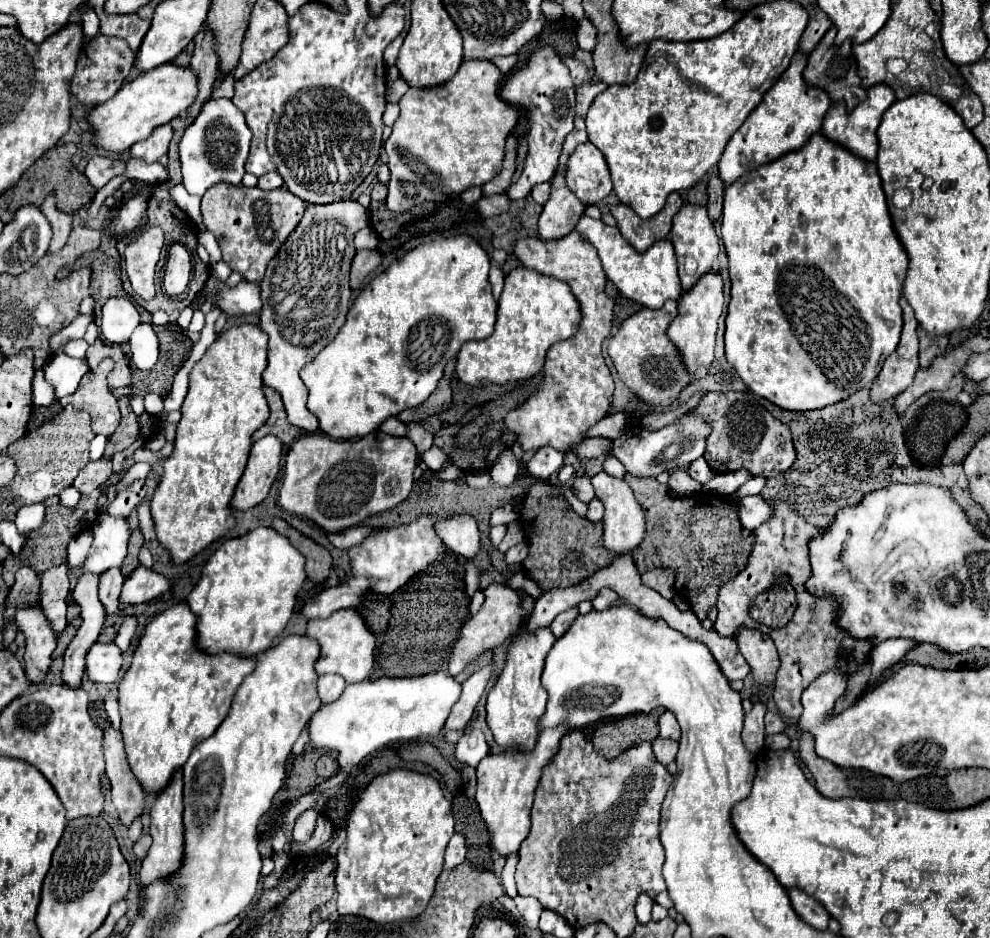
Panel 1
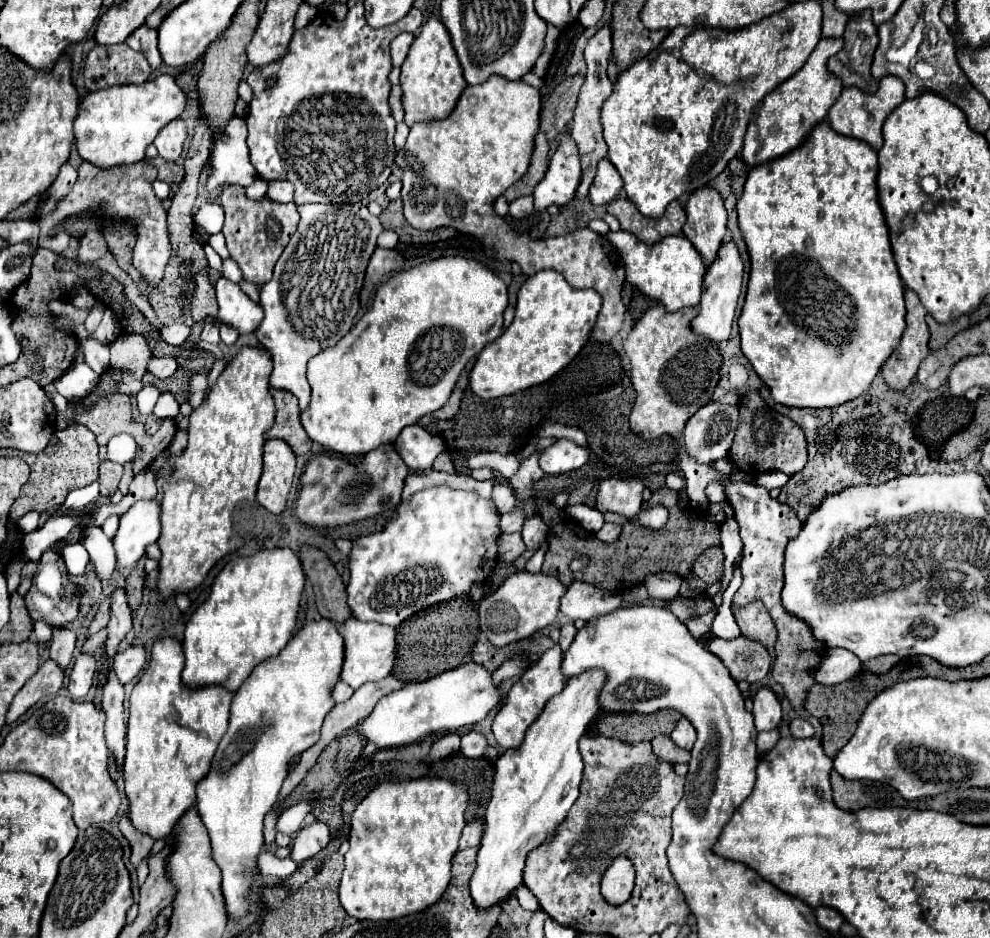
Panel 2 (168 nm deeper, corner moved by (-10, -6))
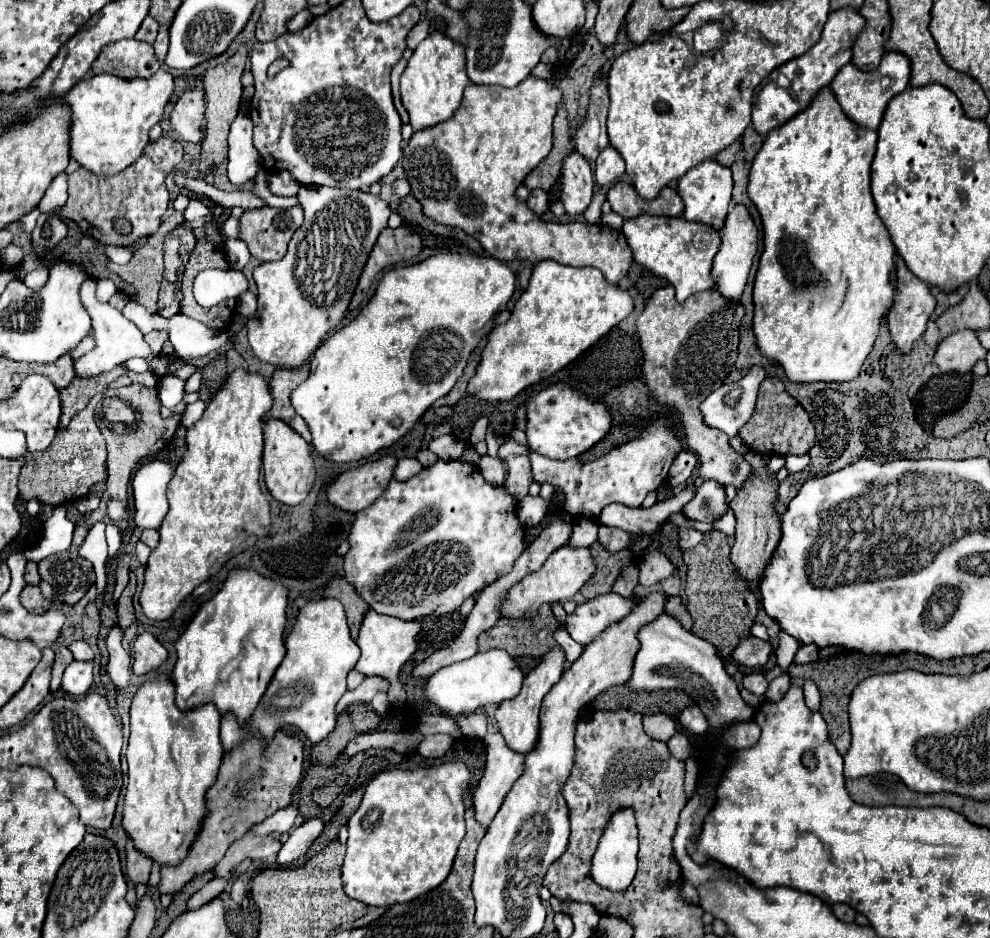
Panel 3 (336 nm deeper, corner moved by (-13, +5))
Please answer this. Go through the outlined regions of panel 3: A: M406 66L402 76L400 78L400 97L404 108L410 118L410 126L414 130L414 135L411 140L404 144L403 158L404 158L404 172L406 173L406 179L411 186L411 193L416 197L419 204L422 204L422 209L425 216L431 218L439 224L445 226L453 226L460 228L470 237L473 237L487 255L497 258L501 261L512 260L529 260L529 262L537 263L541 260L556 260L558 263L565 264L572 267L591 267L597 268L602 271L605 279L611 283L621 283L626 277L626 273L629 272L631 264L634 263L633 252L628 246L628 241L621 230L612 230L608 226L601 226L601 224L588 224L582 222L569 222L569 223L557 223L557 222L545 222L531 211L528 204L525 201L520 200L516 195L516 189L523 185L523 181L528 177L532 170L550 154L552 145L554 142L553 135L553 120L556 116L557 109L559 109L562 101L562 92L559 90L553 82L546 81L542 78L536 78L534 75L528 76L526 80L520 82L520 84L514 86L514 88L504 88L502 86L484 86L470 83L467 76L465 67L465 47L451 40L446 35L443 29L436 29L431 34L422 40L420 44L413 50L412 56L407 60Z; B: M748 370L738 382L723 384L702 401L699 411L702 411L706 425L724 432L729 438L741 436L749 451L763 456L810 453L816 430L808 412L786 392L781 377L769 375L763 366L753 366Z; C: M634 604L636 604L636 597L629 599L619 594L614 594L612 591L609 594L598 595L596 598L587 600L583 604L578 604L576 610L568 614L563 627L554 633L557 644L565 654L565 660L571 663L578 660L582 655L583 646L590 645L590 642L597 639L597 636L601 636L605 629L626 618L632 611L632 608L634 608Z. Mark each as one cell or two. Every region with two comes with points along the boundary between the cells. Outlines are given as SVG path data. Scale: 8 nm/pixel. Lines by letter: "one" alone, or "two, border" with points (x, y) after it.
A: two, border (469, 83), (463, 89), (459, 106), (451, 116), (439, 123), (414, 132)
B: two, border (769, 375), (759, 385), (753, 413), (739, 428), (739, 434)
C: two, border (563, 627), (572, 638), (582, 647)

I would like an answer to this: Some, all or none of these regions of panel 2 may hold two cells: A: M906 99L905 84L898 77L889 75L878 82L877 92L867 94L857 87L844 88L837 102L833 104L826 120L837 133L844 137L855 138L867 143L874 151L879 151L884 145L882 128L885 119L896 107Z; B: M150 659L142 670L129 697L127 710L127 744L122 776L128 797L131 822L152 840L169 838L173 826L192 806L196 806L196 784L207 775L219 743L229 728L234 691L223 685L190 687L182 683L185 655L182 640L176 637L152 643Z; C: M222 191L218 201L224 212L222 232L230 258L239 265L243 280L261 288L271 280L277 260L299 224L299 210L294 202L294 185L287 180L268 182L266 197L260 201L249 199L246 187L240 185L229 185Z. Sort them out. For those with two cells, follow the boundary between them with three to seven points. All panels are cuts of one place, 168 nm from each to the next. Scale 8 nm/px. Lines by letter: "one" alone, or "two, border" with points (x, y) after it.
A: one
B: one
C: two, border (266, 196), (281, 203), (293, 202)

